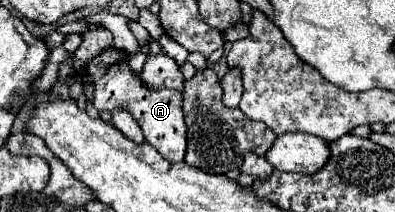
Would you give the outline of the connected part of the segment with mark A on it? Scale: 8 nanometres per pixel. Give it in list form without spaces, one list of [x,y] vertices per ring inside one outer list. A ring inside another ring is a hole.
[[[115,48],[103,50],[97,58],[87,62],[87,68],[83,68],[83,72],[87,72],[89,82],[95,84],[93,104],[97,110],[113,112],[117,106],[127,108],[133,114],[133,118],[139,122],[145,142],[149,142],[153,148],[157,148],[157,152],[165,160],[183,162],[185,146],[187,146],[187,126],[185,126],[183,110],[181,110],[181,102],[183,102],[181,92],[165,90],[165,88],[149,90],[147,86],[143,86],[139,76],[131,74],[129,56]]]

